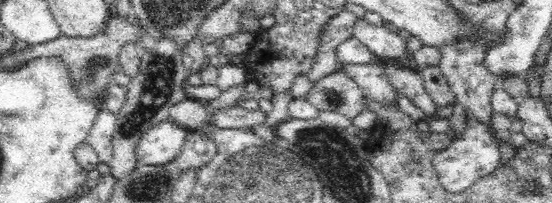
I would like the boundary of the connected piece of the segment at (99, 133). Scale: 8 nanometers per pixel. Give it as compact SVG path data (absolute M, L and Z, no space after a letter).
M101 108L86 139L102 163L108 164L113 158L112 137L116 125L117 115Z

